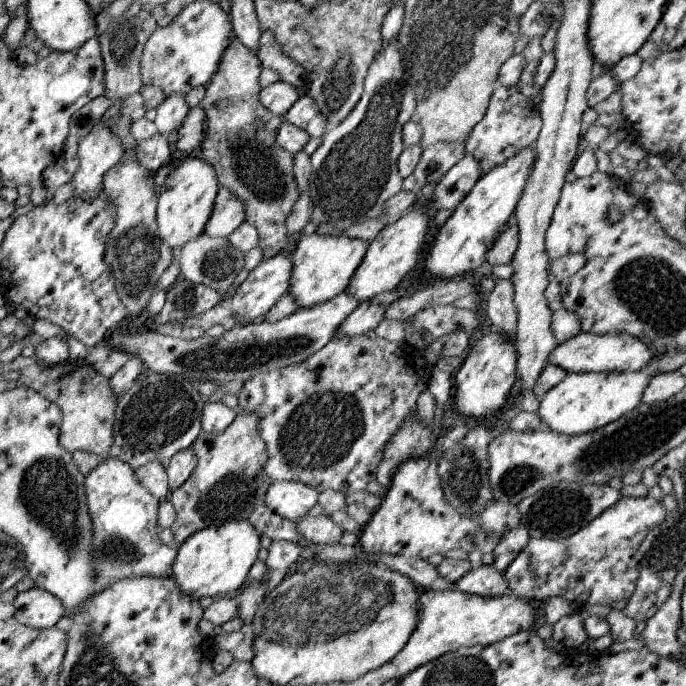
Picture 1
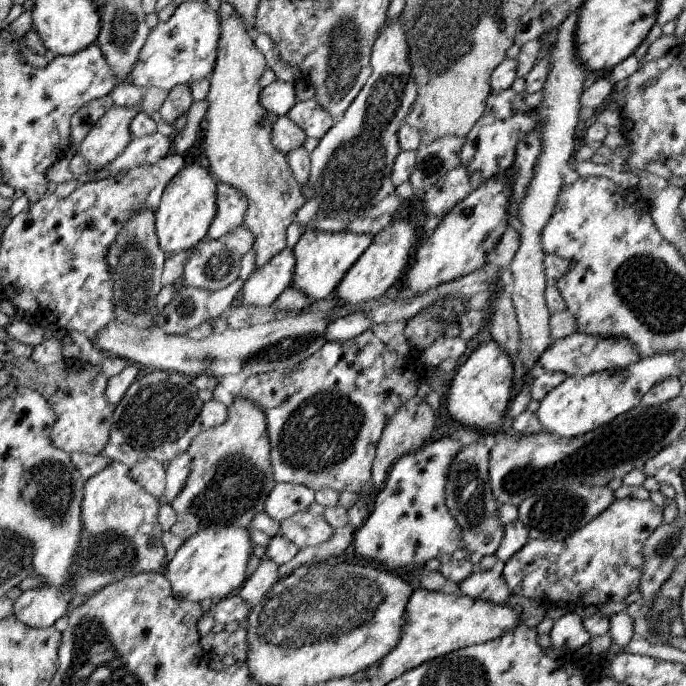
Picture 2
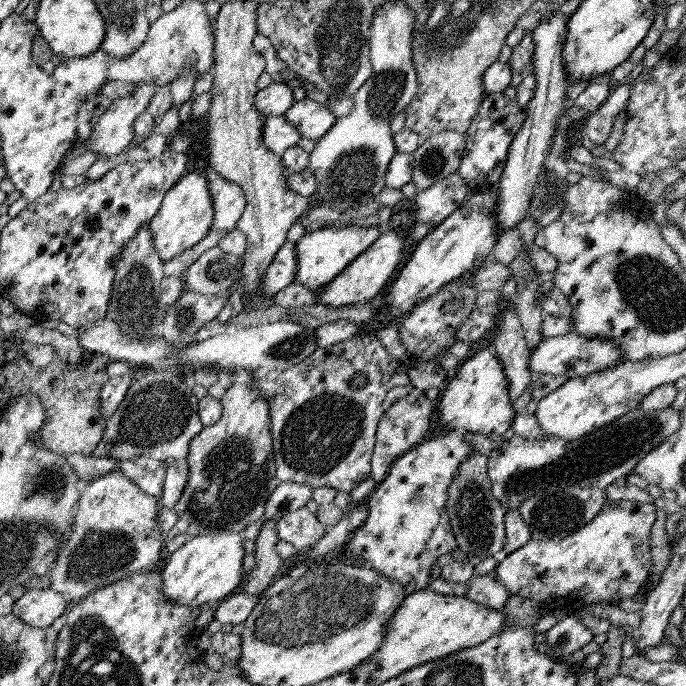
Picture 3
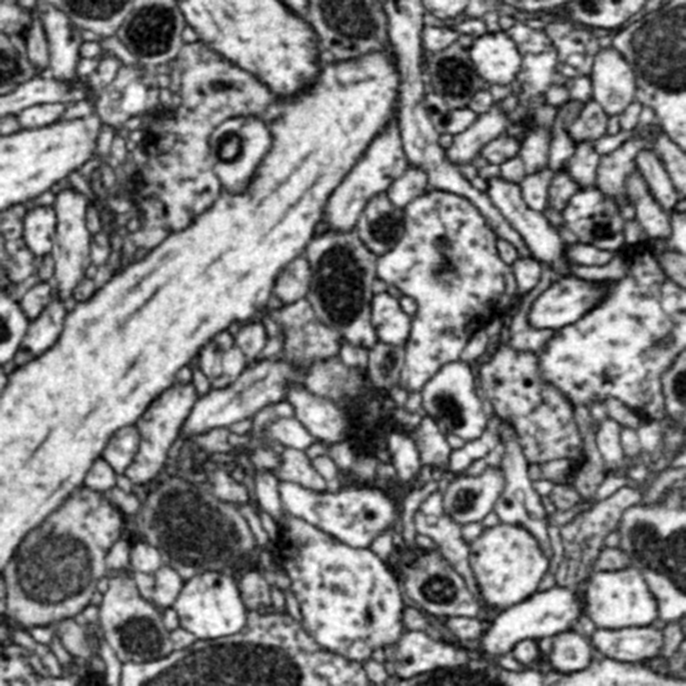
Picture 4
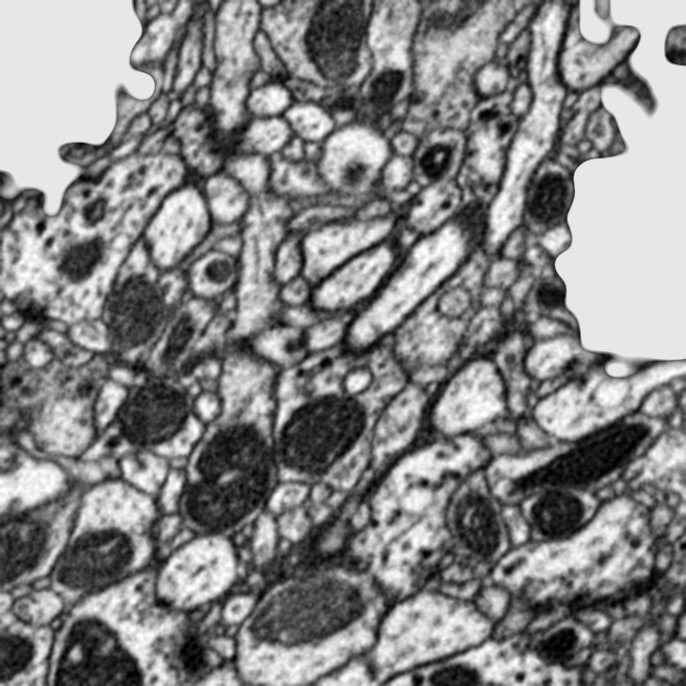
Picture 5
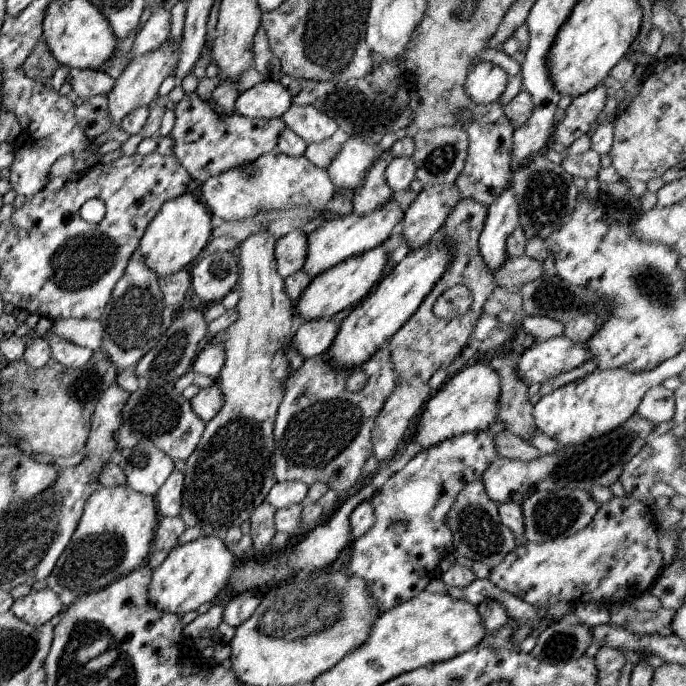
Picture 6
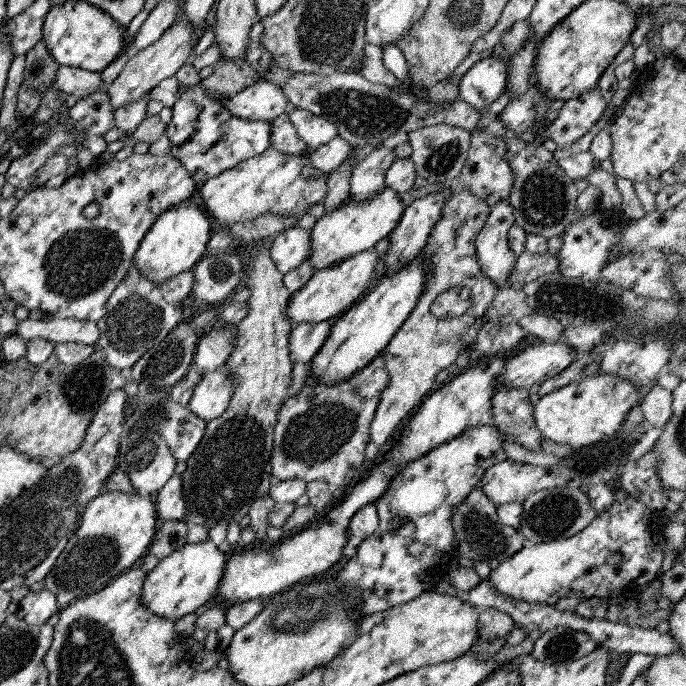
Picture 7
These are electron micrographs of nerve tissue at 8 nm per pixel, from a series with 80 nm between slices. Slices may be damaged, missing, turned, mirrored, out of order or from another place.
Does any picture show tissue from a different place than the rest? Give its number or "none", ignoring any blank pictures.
4

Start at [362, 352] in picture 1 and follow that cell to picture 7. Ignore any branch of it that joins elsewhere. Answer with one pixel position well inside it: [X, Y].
[320, 435]

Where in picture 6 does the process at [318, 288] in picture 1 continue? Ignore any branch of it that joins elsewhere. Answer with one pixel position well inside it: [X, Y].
[334, 241]

